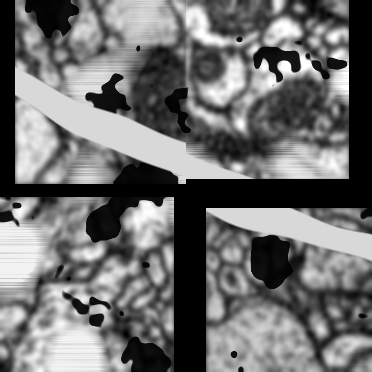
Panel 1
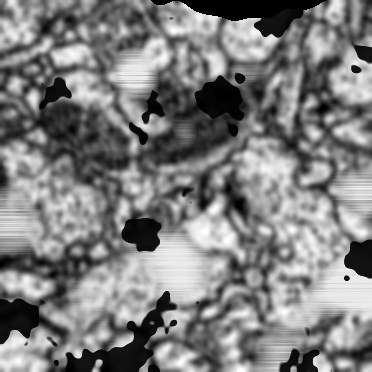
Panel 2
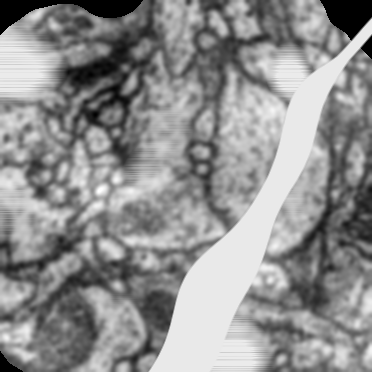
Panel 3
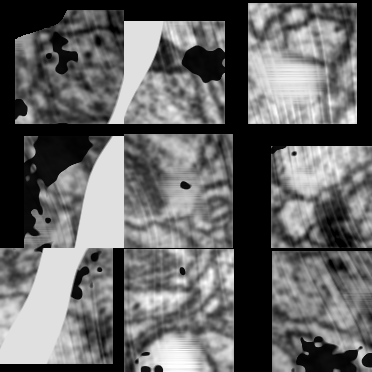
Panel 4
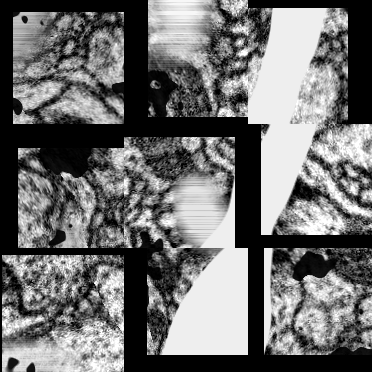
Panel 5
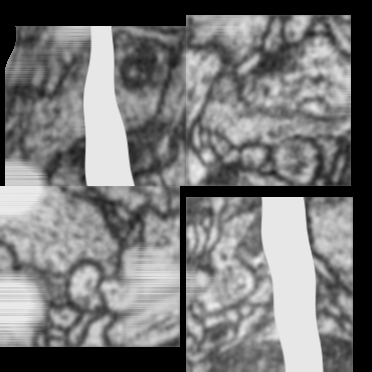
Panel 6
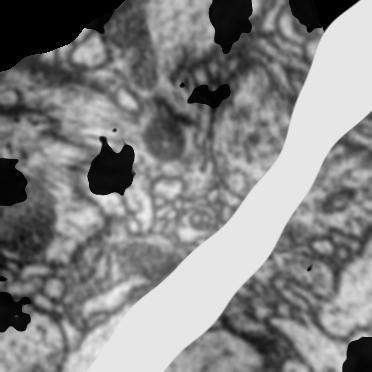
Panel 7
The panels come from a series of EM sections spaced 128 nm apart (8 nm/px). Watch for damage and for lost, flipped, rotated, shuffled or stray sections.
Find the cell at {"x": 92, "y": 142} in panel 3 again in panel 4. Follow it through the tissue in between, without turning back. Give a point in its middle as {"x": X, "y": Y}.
{"x": 212, "y": 174}

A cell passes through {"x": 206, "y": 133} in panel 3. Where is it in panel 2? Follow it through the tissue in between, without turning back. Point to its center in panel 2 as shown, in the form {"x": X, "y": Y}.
{"x": 80, "y": 111}

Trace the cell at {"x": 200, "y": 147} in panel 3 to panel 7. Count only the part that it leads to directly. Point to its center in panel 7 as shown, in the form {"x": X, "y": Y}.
{"x": 196, "y": 223}

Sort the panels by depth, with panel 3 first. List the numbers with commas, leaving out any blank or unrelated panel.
3, 6, 1, 2, 4, 5, 7

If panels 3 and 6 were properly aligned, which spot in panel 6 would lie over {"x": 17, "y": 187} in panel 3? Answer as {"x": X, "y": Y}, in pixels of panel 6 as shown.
{"x": 270, "y": 39}

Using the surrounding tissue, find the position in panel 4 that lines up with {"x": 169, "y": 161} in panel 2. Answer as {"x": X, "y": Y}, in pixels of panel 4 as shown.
{"x": 171, "y": 237}

